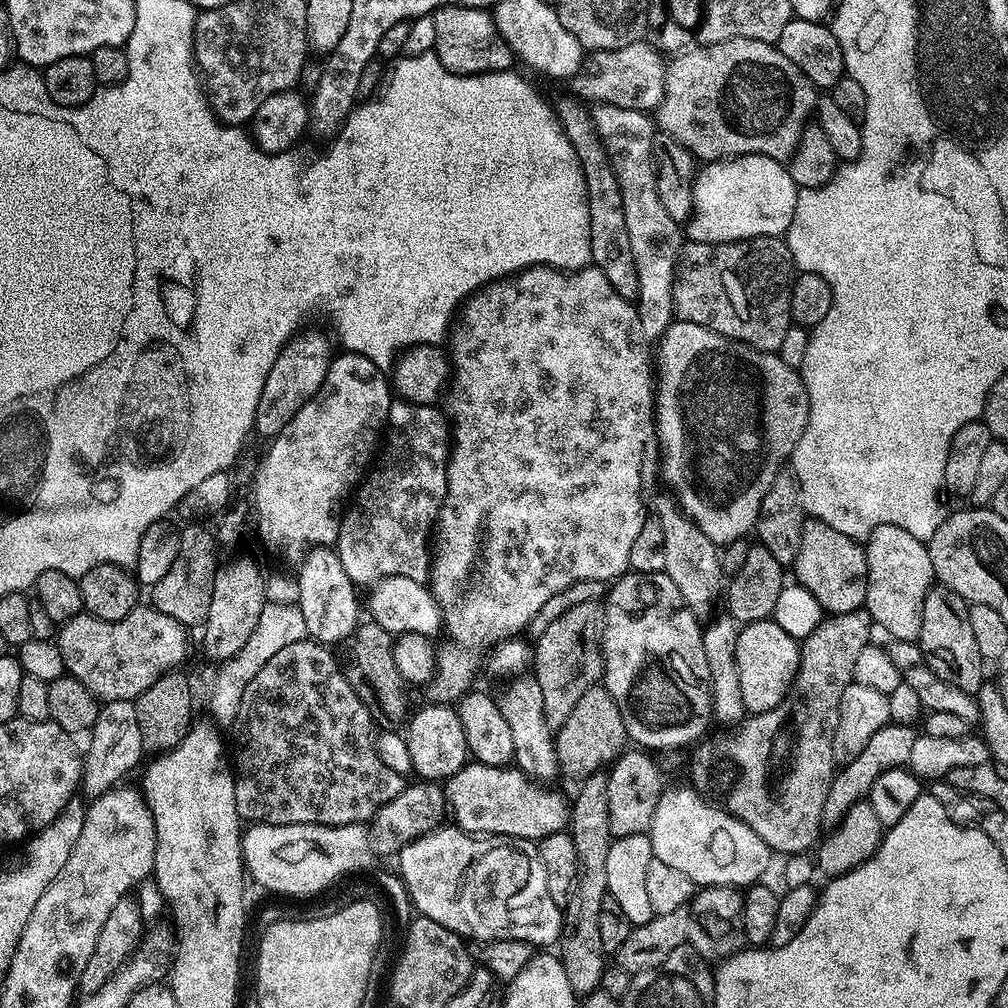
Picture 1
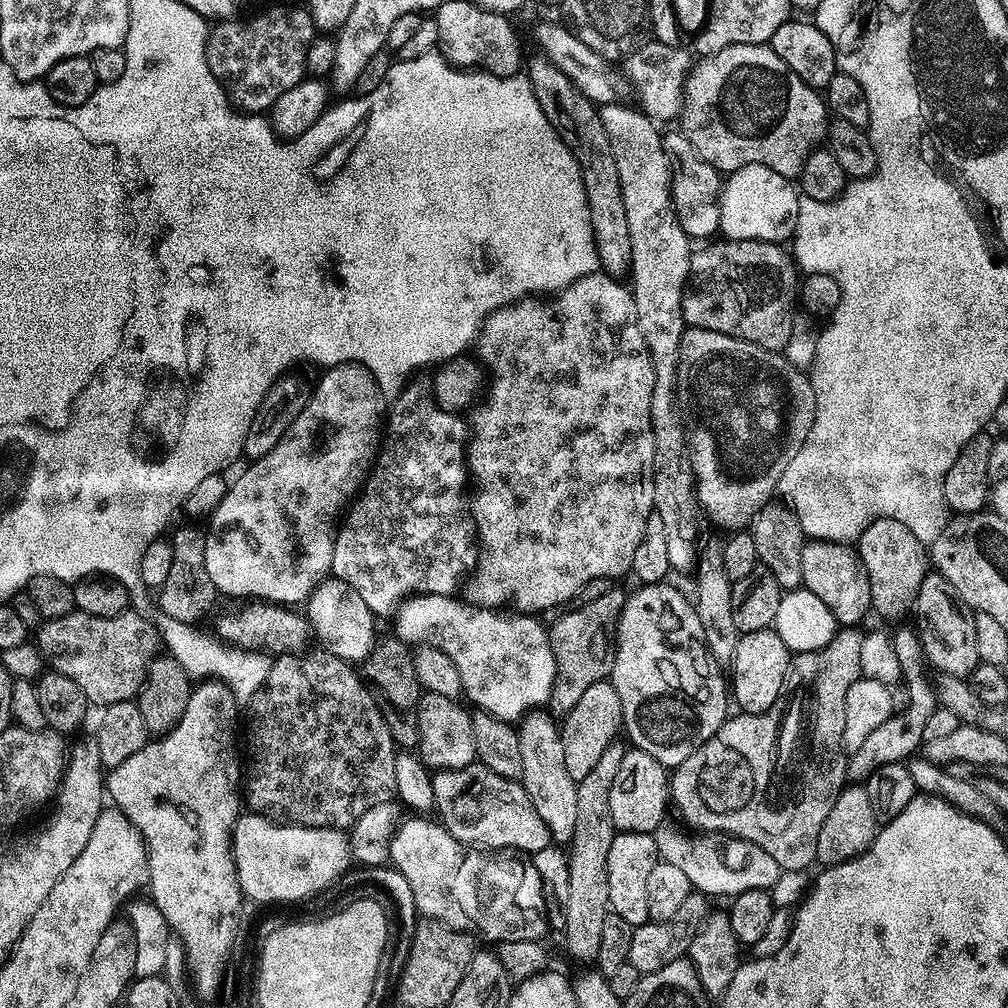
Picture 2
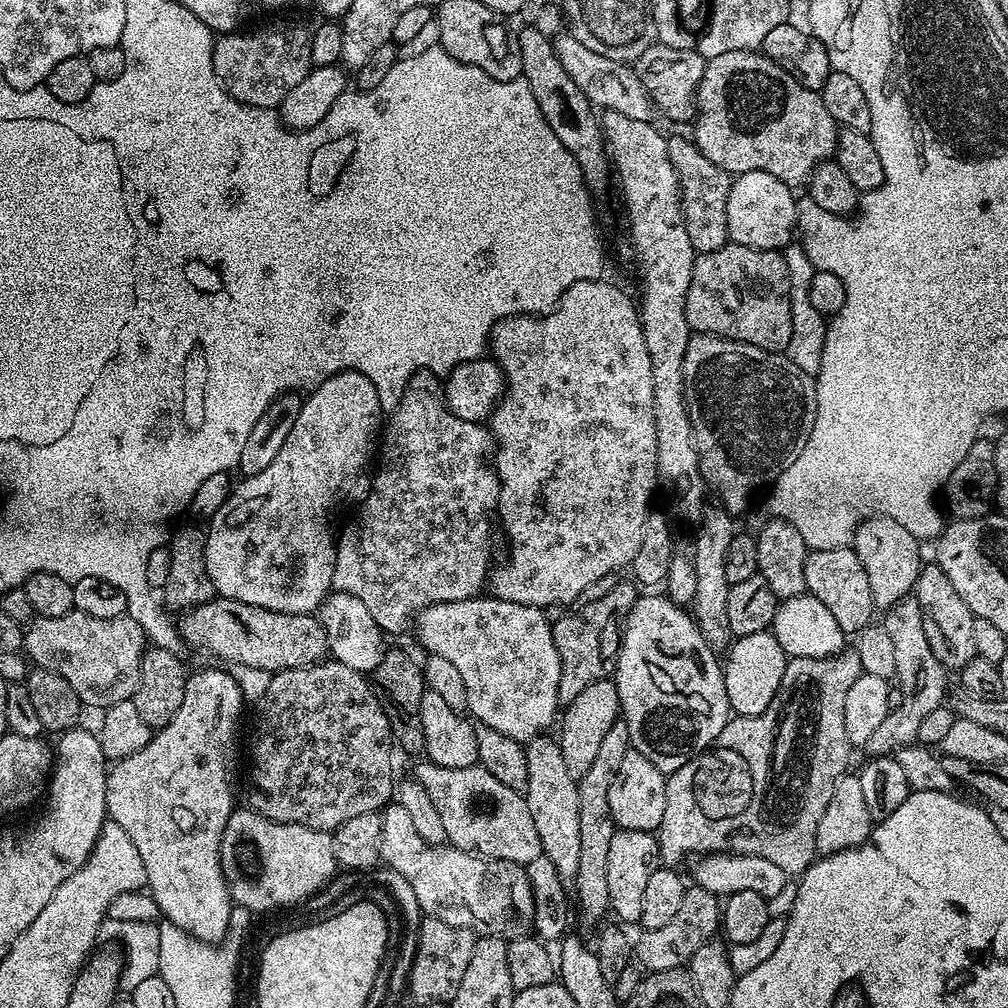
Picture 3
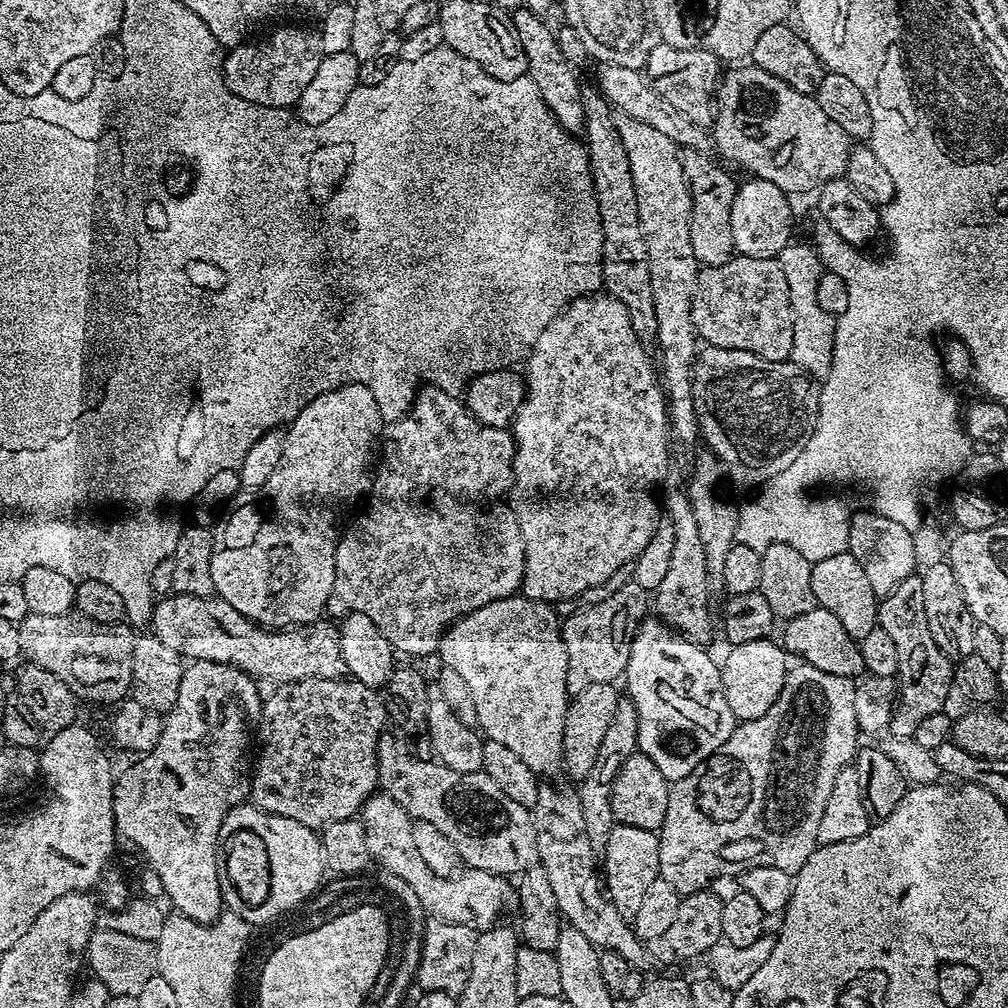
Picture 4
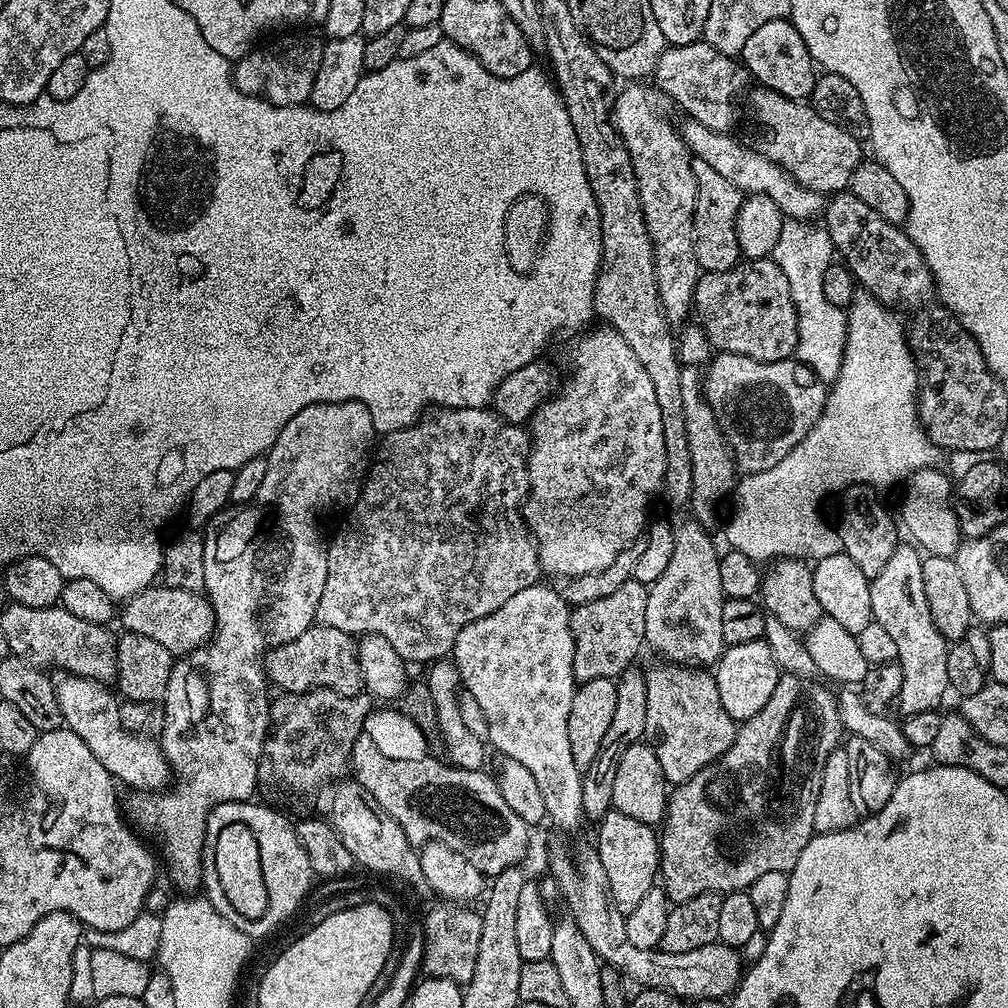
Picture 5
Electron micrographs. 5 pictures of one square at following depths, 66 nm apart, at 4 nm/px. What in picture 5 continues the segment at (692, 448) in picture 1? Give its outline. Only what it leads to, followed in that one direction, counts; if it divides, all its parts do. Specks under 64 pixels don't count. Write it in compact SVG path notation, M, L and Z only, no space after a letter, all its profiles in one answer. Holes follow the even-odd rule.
M716 352L709 359L702 379L706 402L718 418L737 469L744 474L778 466L798 442L808 437L828 401L826 384L796 358L758 362L740 354Z

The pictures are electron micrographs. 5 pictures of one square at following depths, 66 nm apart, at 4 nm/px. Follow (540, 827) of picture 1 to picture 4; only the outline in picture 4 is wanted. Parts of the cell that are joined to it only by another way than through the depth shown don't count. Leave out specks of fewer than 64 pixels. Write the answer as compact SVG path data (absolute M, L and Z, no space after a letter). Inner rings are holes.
M388 738L381 739L380 784L409 816L430 822L456 847L456 853L468 868L493 872L496 876L515 877L537 863L536 830L533 813L514 798L502 794L502 786L482 770L450 770L435 759L411 760L396 752Z

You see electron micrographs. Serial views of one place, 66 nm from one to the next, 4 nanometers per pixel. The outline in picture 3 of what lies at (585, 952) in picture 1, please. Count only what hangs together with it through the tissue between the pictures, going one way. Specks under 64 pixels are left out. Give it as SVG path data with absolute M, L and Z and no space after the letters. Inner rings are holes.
M623 718L610 726L606 739L598 750L590 770L579 777L577 783L579 805L579 859L574 873L576 896L574 892L574 908L580 911L580 920L584 924L596 924L605 915L609 915L608 891L606 883L606 865L610 859L610 838L614 838L617 826L610 814L610 782L614 782L614 774L618 766L622 766L622 758L630 751L628 727Z

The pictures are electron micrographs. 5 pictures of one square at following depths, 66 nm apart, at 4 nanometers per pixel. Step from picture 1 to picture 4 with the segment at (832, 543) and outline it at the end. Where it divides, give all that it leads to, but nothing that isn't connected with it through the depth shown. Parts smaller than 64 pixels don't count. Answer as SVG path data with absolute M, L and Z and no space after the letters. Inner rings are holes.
M851 552L834 554L832 558L822 558L812 565L810 586L814 586L814 598L819 607L830 610L838 622L842 622L842 630L850 634L850 638L859 642L878 626L880 606L874 586L866 579L866 570L854 559Z

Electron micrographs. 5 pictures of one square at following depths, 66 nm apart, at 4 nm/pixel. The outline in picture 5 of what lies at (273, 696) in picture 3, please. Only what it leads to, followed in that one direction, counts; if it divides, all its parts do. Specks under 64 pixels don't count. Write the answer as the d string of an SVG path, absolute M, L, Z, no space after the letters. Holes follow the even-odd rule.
M315 688L313 692L285 692L277 695L270 704L270 727L264 742L266 768L288 792L312 792L323 784L339 781L344 771L349 771L354 760L356 742L370 720L374 704L367 695L343 696L329 688Z

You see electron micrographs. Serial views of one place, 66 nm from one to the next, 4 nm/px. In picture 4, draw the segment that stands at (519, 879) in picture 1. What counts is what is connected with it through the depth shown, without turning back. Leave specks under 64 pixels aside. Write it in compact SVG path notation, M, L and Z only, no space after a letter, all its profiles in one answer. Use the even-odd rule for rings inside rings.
M391 794L372 795L362 809L362 823L366 830L369 857L375 863L377 860L381 869L398 874L418 894L429 917L468 924L471 928L483 930L492 927L511 904L513 907L517 903L518 892L513 881L496 876L493 872L468 868L464 873L461 871L451 876L438 876L434 870L430 870L430 866L422 862L414 844L413 817Z

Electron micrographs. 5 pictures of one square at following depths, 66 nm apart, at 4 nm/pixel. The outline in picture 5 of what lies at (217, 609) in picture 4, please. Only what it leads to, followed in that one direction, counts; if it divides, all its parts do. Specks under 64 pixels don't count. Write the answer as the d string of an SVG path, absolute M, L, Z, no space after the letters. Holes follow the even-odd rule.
M150 586L144 592L135 593L129 600L123 601L118 612L118 620L119 623L124 623L122 626L124 632L142 634L142 638L151 638L153 642L166 646L166 650L170 650L180 658L208 643L216 634L216 610L212 606L212 601L200 592L191 592L181 588ZM317 623L298 638L271 649L263 661L265 673L273 685L285 692L313 692L315 688L329 688L343 696L361 695L364 688L359 650L352 633L334 630Z

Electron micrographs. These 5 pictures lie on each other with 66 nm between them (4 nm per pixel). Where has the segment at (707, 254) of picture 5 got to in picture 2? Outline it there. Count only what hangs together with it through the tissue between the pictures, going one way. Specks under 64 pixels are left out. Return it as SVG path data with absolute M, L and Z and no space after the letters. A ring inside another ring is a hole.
M665 131L662 139L664 152L668 155L668 168L672 172L672 209L676 211L678 222L689 238L693 241L700 240L696 242L707 241L720 232L721 173L710 166L710 162L706 162L706 158L702 158L694 146L690 146L683 132Z

